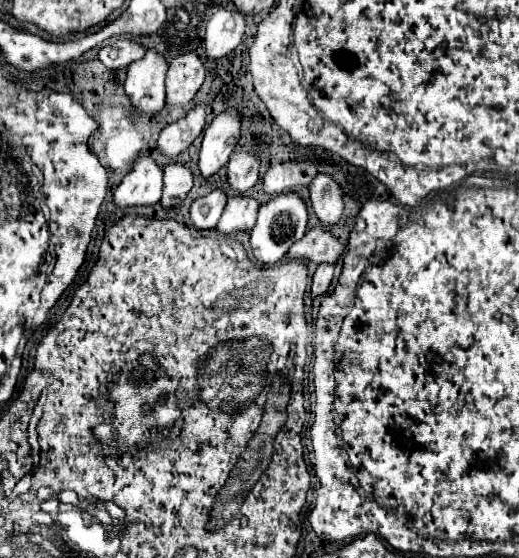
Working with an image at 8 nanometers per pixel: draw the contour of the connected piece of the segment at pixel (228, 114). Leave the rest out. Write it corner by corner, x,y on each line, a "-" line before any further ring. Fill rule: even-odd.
227,108
213,118
213,122
203,132
203,146
199,156
199,170
205,178
217,174
219,168
229,162
229,156
237,146
239,134
241,134
239,108

